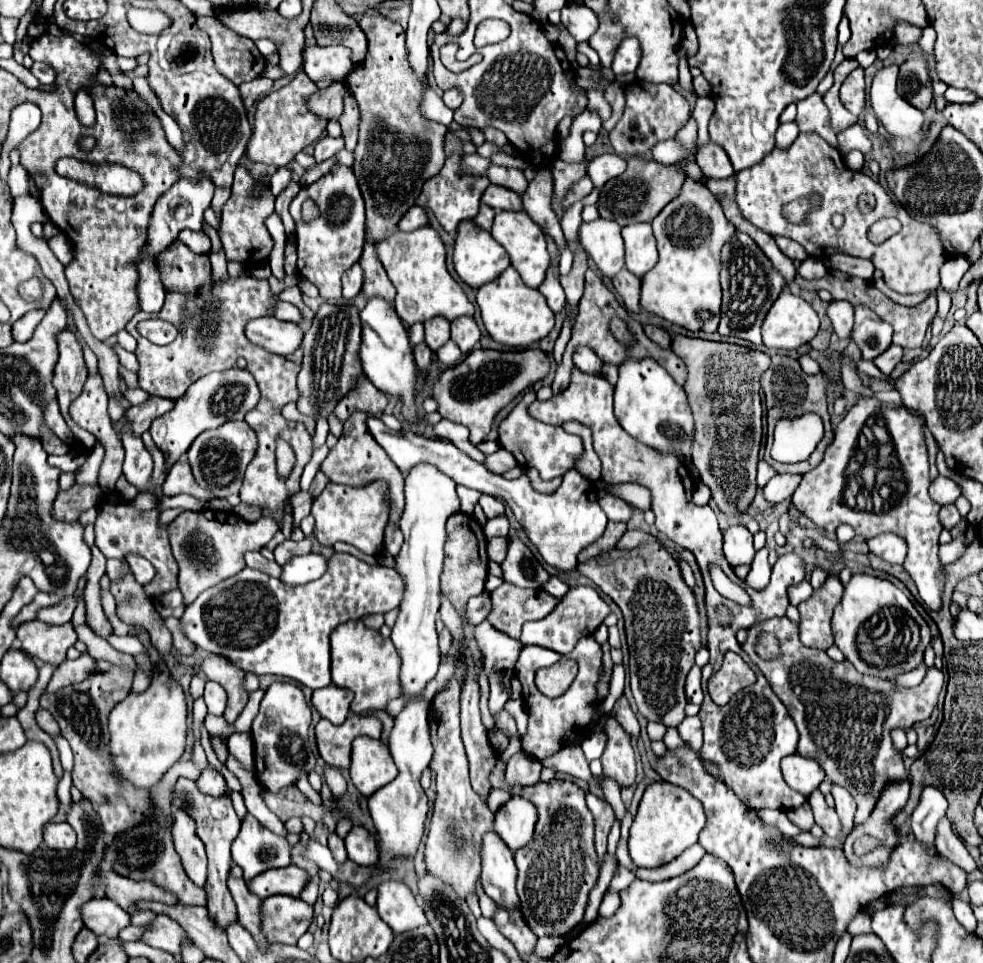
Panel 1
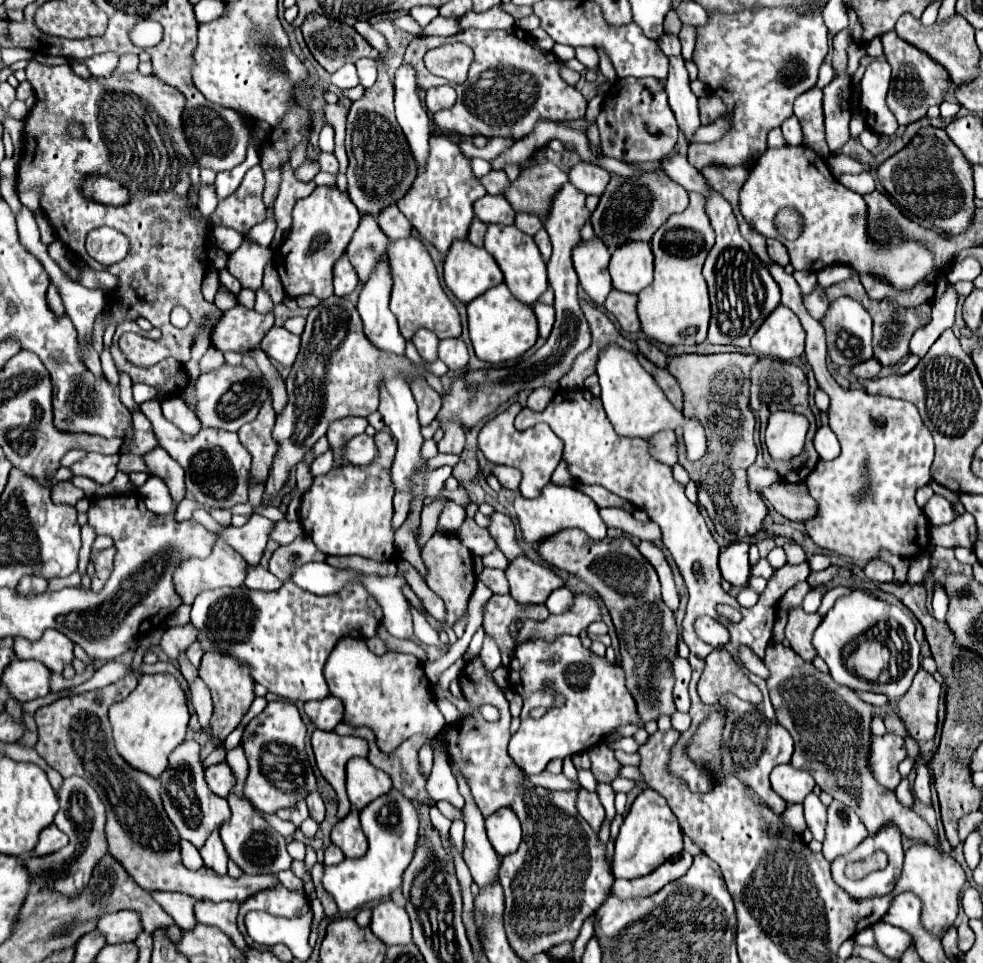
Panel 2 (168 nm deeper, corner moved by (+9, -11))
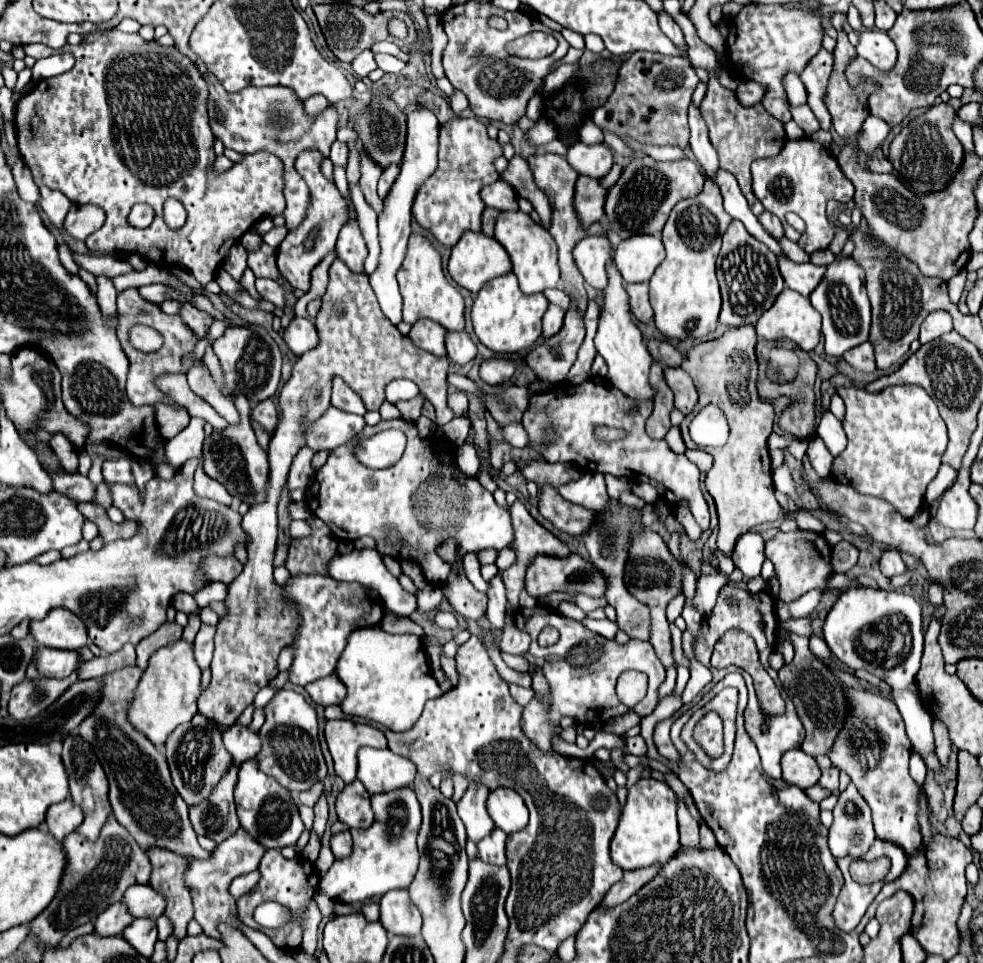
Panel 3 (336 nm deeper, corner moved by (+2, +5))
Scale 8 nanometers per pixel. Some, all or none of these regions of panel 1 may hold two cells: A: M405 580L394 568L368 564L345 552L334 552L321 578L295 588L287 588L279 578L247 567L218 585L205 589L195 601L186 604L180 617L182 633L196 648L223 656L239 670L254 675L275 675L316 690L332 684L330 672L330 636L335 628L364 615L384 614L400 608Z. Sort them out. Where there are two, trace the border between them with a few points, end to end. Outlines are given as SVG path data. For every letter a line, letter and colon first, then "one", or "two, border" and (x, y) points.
A: one

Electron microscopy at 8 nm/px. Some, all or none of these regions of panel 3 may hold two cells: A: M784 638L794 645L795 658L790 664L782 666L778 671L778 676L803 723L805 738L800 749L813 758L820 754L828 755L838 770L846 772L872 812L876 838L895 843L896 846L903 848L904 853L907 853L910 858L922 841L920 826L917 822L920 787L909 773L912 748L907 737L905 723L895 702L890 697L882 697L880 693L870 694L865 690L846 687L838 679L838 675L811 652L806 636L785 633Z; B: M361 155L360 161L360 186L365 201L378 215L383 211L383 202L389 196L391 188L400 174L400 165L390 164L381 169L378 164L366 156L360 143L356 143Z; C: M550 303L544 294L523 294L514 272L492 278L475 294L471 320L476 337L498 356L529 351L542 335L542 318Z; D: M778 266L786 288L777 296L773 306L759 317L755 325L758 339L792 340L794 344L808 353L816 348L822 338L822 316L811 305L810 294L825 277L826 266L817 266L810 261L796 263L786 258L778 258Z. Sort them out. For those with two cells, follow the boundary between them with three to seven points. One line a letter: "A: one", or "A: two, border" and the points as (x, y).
A: two, border (846, 687), (845, 692), (851, 710), (843, 720), (843, 725), (835, 736), (828, 754)
B: two, border (383, 169), (377, 182), (377, 194), (383, 200)
C: one
D: two, border (786, 287), (798, 292), (809, 297)

